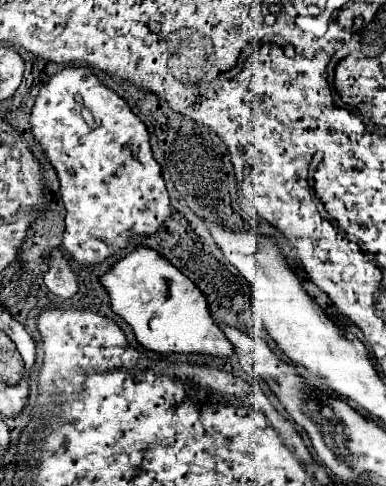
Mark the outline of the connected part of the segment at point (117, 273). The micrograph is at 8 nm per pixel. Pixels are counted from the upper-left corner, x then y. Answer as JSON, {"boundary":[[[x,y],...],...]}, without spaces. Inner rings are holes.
{"boundary":[[[137,248],[119,260],[103,278],[101,284],[109,292],[111,308],[135,332],[139,344],[157,354],[203,354],[217,358],[235,356],[233,344],[221,326],[209,314],[209,306],[201,290],[181,274],[163,256],[151,248]]]}

